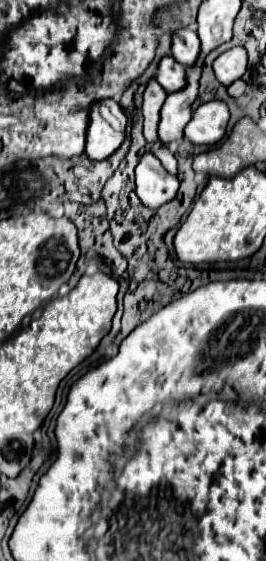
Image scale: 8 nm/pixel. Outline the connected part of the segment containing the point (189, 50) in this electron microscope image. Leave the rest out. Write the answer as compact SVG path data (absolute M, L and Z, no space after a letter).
M190 27L176 29L172 35L172 57L178 63L190 67L196 63L198 53L200 53L200 41L196 31L192 31Z

